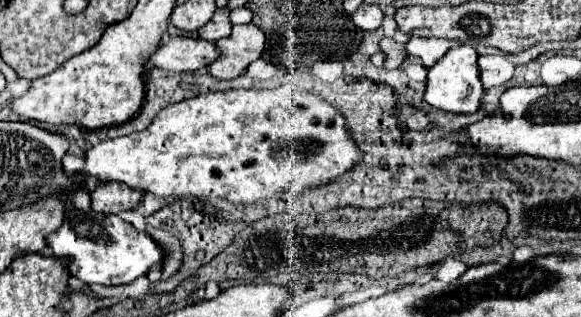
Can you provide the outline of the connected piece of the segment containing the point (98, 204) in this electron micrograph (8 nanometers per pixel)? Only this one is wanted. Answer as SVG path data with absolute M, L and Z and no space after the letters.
M106 182L98 184L90 198L94 212L118 214L122 210L134 210L138 206L138 200L142 198L142 192L130 190L128 186L122 186L118 182Z

